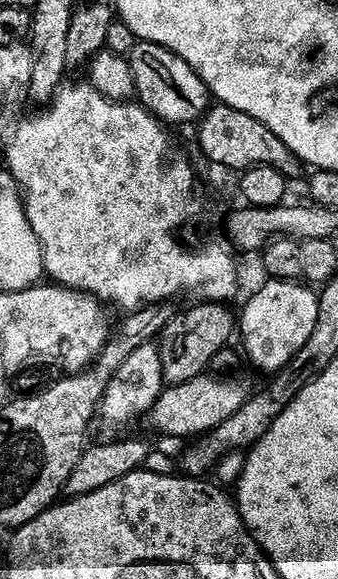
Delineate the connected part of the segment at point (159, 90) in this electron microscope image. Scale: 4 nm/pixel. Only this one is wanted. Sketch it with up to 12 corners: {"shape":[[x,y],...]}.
{"shape":[[145,40],[128,54],[159,119],[194,122],[212,105],[197,70]]}

